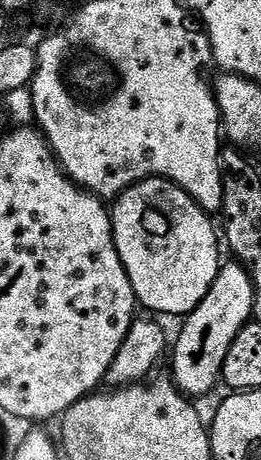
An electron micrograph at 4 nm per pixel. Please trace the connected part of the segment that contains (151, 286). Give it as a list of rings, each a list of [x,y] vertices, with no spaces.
[[[149,177],[128,187],[116,198],[112,205],[112,220],[116,251],[120,255],[120,263],[124,263],[124,271],[128,271],[135,302],[154,313],[185,318],[204,299],[204,295],[208,295],[224,264],[218,250],[220,233],[215,218],[205,213],[178,185],[165,181],[163,177]]]

